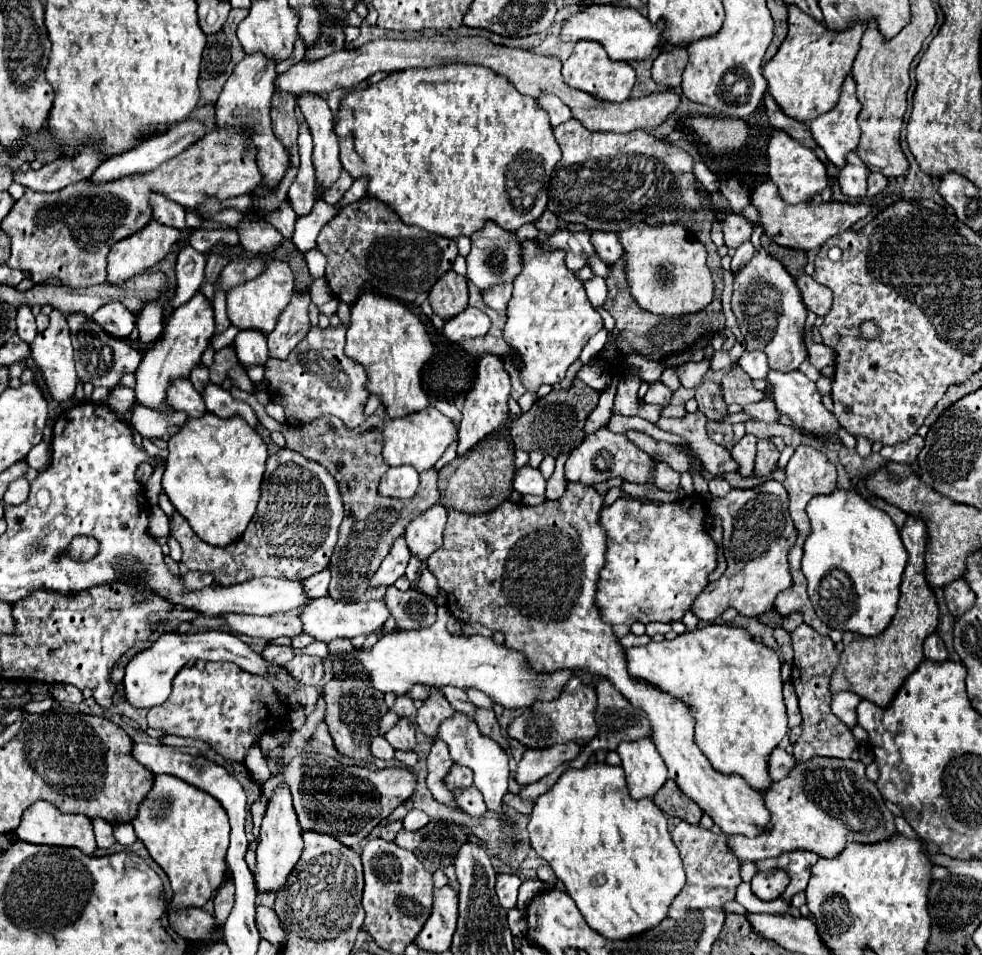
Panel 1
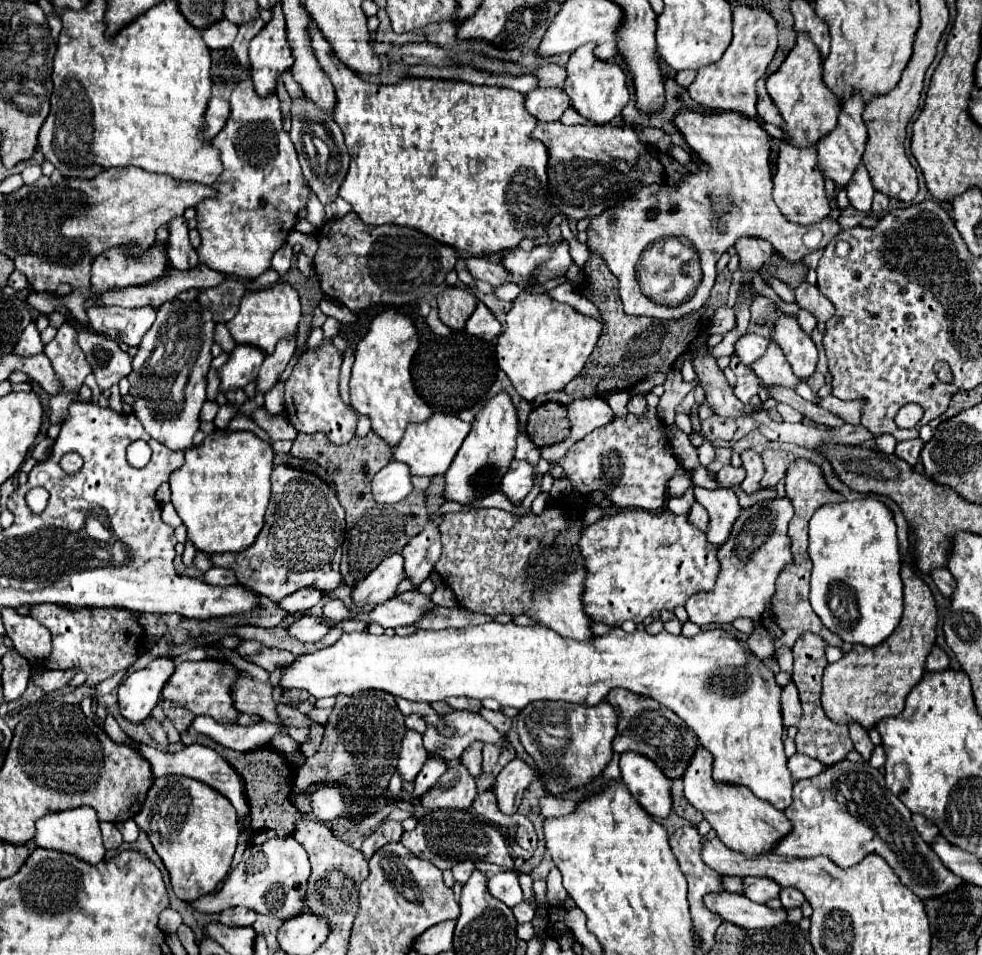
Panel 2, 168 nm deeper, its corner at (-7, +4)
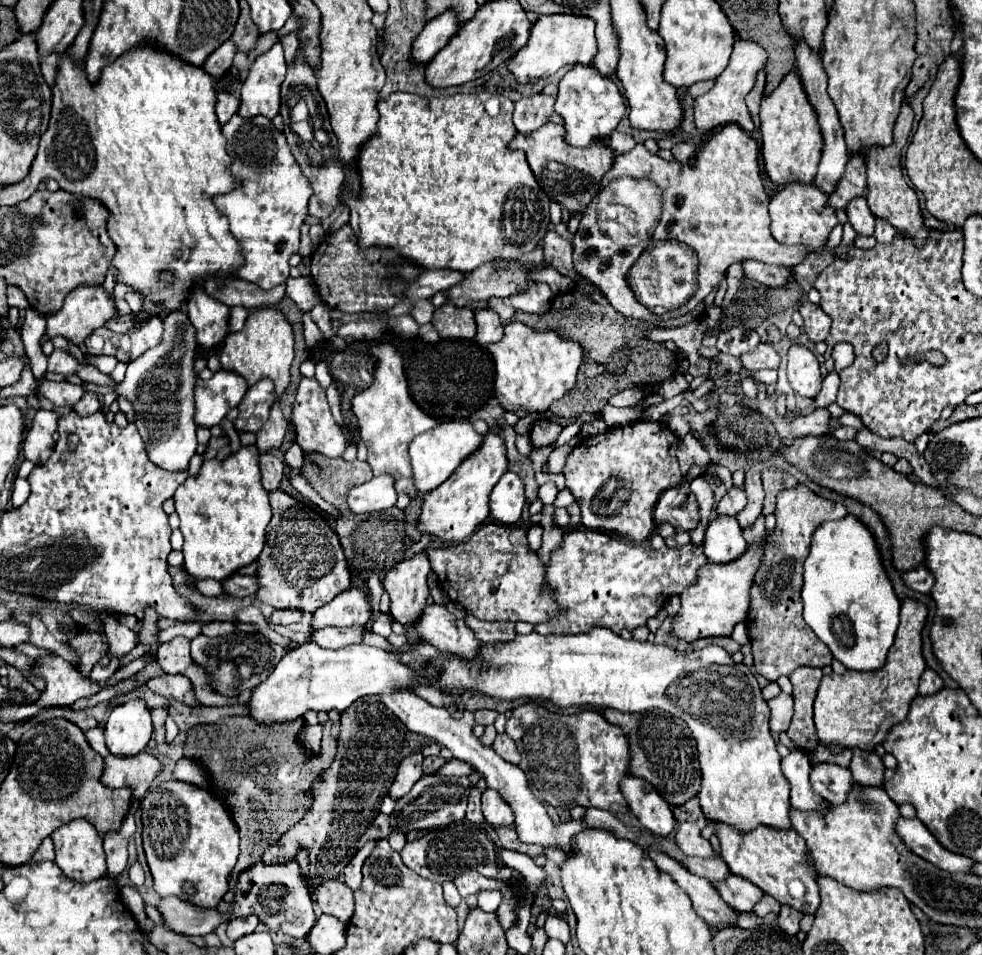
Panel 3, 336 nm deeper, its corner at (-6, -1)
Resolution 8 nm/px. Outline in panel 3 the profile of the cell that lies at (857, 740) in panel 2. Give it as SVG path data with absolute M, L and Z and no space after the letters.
M852 748L854 758L850 764L854 782L862 782L866 786L882 786L884 764L876 752L864 752L860 748Z

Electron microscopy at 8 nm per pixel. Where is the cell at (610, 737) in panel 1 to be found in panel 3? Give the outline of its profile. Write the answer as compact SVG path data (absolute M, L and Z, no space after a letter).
M606 708L604 716L610 724L616 724L622 728L622 732L628 738L630 744L630 772L634 776L644 778L650 782L662 798L668 800L668 804L678 806L686 800L694 798L700 788L700 762L696 752L696 742L690 734L690 728L682 718L674 718L672 714L666 714L662 710L656 712L638 712L638 714L626 714L618 712L614 708Z

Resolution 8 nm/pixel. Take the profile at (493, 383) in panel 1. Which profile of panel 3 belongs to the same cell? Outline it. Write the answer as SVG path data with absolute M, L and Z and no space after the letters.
M492 428L484 434L482 444L470 456L462 460L462 464L454 470L450 480L428 492L424 496L422 514L420 514L420 530L430 532L434 540L440 542L462 542L466 540L490 514L490 492L498 484L500 476L508 472L506 458L506 442Z

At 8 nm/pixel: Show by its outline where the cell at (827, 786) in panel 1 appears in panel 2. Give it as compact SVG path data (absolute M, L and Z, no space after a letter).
M843 759L841 763L827 767L821 775L813 779L797 781L793 785L793 803L791 807L787 807L787 819L793 823L793 831L791 835L787 835L787 839L777 843L775 855L785 855L785 857L825 855L837 867L847 869L863 861L867 855L875 853L883 857L889 863L889 867L895 871L895 875L901 879L901 883L909 887L923 901L945 895L947 891L951 891L951 887L959 887L959 883L963 883L963 879L959 879L957 875L947 871L947 867L943 867L935 851L921 839L921 835L913 827L911 811L885 787L883 775L877 769L873 769L869 763L863 761L851 763Z

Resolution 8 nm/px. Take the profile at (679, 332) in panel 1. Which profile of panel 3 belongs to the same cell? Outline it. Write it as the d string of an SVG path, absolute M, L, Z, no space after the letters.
M580 276L580 286L568 294L556 296L552 308L544 314L528 314L516 312L512 320L524 322L532 328L546 330L556 328L564 336L578 340L586 348L586 356L582 368L578 370L576 388L572 388L566 396L550 406L552 412L564 418L578 418L582 414L598 414L606 404L608 398L634 386L658 386L670 376L674 376L678 362L674 352L670 352L664 342L646 340L646 330L652 326L640 320L626 320L620 312L614 312L612 304L594 286L590 280Z

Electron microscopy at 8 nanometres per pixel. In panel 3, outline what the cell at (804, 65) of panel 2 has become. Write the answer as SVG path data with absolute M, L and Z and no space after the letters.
M798 72L786 74L780 86L762 98L760 106L760 132L762 132L762 158L764 168L776 186L784 186L792 180L812 182L822 158L824 136L818 126L818 116L806 100L802 80Z

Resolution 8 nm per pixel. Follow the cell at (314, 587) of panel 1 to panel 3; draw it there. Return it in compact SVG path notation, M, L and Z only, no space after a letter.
M274 610L270 620L274 624L292 624L292 622L300 622L302 616L304 616L304 612L300 612L300 610Z

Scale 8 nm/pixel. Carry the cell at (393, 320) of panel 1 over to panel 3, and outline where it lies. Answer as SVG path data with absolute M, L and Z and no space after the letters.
M382 342L370 348L372 356L378 358L378 368L374 372L372 384L354 396L352 412L358 418L360 436L368 446L368 464L374 474L392 474L396 478L396 490L406 492L412 498L416 496L416 488L412 484L412 468L408 460L408 444L414 436L432 430L436 420L426 416L410 398L408 382L404 378L404 362L398 348L390 342Z

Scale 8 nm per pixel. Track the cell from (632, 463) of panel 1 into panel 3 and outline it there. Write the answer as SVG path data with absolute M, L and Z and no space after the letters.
M636 420L626 426L608 428L604 434L582 440L568 454L564 466L566 488L576 496L582 508L582 524L590 530L614 532L634 542L646 540L654 530L654 506L660 494L682 482L682 472L676 460L678 442L680 442L678 436L666 424L650 422L650 420Z

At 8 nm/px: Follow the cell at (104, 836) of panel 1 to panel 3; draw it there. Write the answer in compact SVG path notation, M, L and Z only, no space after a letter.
M128 814L126 820L122 822L120 830L106 832L104 838L104 852L106 852L106 862L108 862L108 876L118 878L126 870L128 862L128 842L134 836L134 816Z

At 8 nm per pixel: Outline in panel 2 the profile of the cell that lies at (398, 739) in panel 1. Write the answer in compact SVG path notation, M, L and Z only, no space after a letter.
M407 731L401 743L401 755L397 765L402 781L414 781L425 761L427 761L427 751L423 747L421 735L415 731Z

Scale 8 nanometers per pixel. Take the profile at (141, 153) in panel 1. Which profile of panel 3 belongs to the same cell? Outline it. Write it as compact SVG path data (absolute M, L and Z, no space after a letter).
M220 92L218 94L218 102L216 102L216 116L218 116L218 122L224 126L240 108L240 102L228 94L228 92Z

